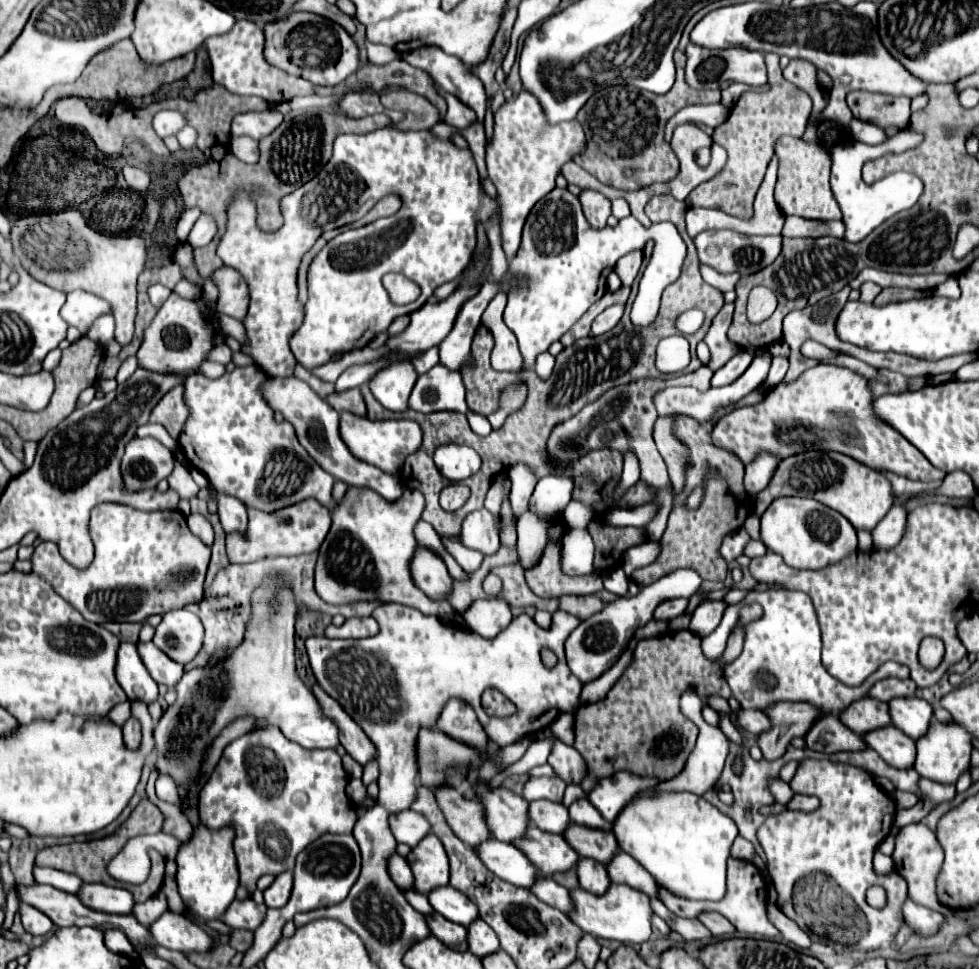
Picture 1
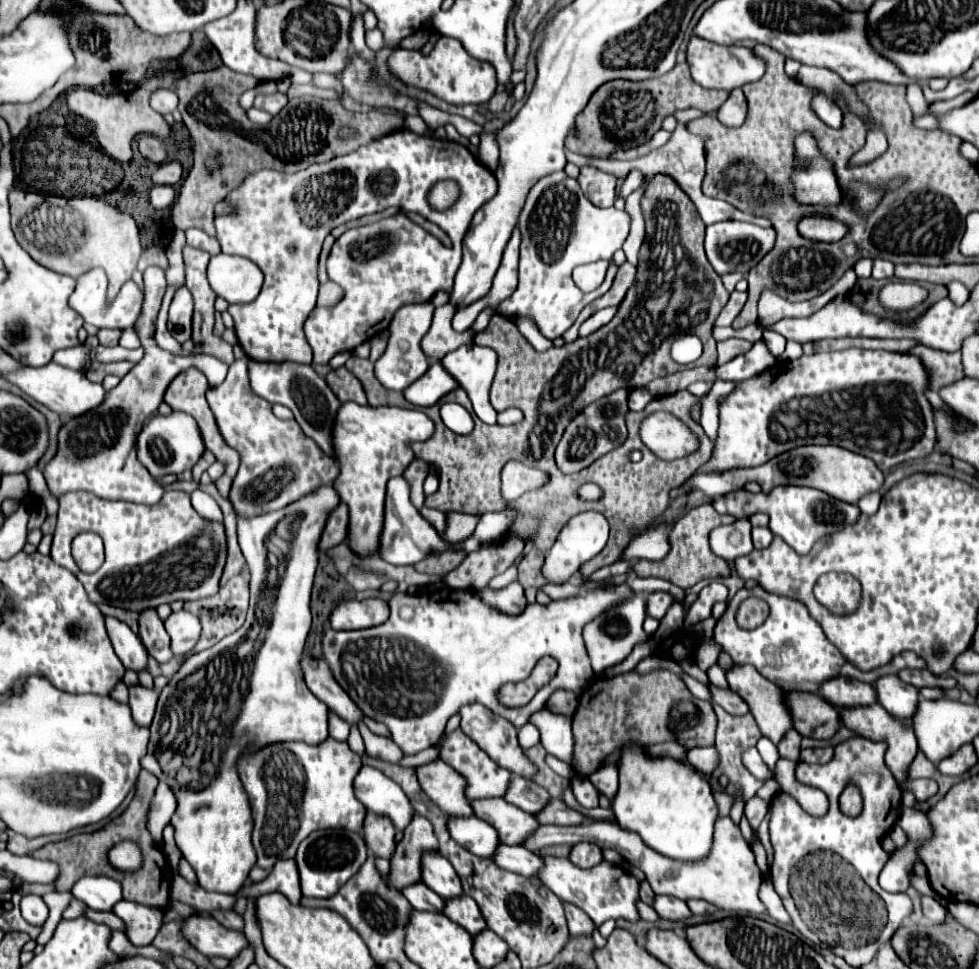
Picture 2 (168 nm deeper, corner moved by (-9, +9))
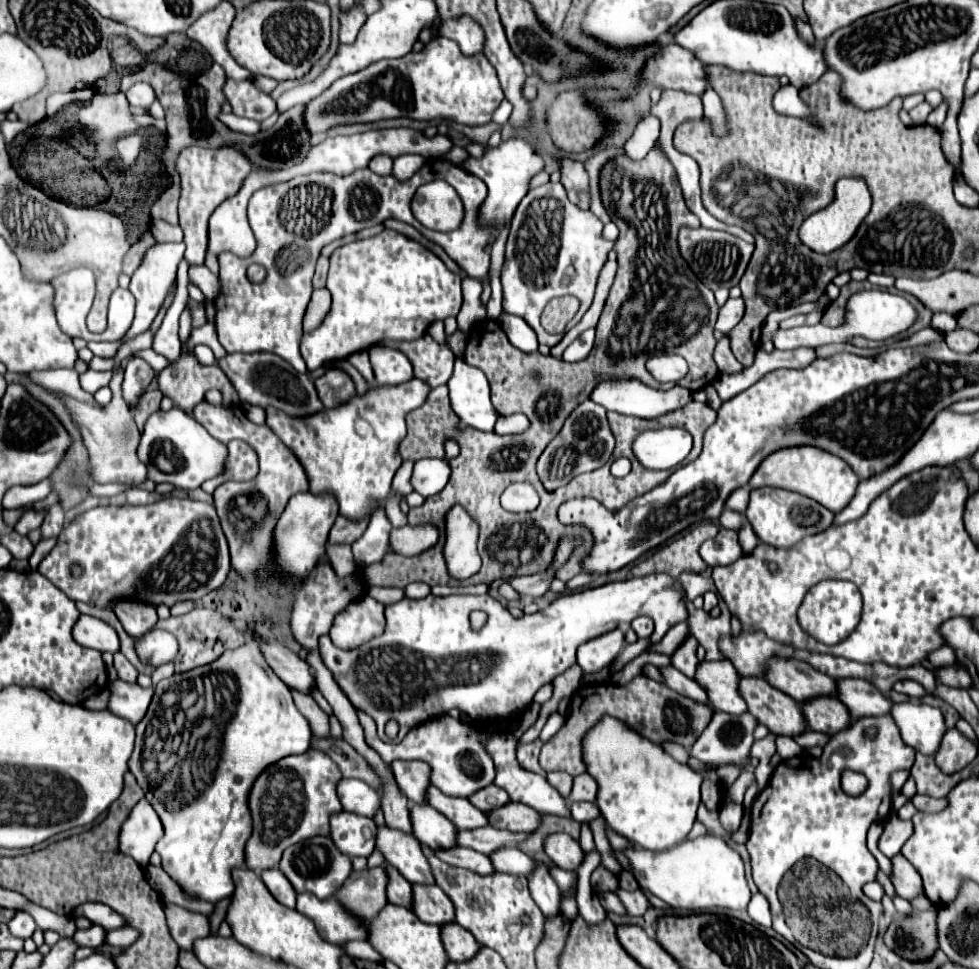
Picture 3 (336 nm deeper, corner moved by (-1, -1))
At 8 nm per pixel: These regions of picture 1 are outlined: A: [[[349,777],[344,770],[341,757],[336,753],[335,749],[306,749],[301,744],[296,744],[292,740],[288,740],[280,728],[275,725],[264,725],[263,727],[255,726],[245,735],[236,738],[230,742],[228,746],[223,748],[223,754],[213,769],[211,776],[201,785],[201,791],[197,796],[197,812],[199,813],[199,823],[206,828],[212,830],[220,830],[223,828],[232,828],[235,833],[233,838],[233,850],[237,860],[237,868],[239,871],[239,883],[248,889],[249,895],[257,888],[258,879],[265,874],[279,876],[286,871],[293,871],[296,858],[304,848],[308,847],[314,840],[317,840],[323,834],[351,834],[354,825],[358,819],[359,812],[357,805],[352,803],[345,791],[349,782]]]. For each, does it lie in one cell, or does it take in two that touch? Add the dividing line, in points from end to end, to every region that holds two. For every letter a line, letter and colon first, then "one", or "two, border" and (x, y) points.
A: one

